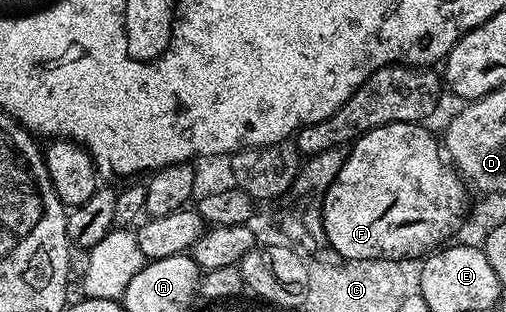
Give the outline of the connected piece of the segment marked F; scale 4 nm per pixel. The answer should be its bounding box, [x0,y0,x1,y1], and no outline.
[323,125,469,260]

